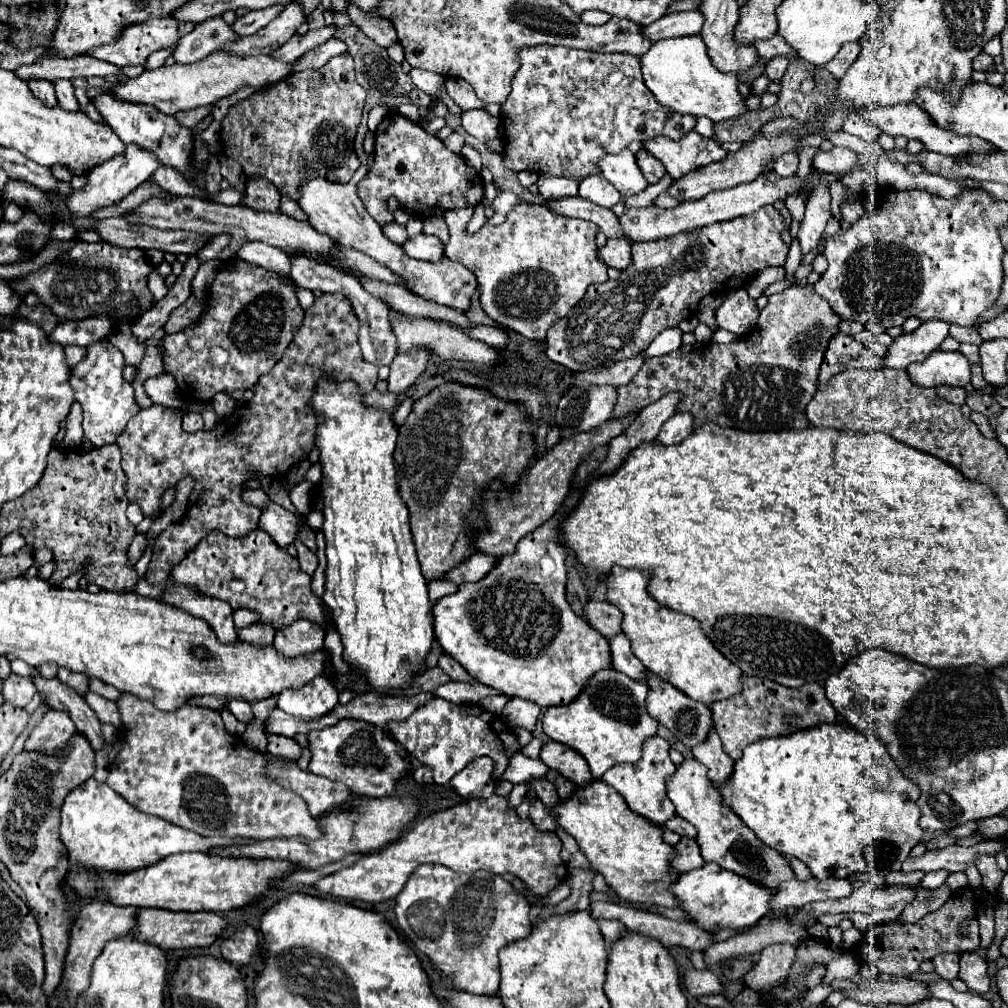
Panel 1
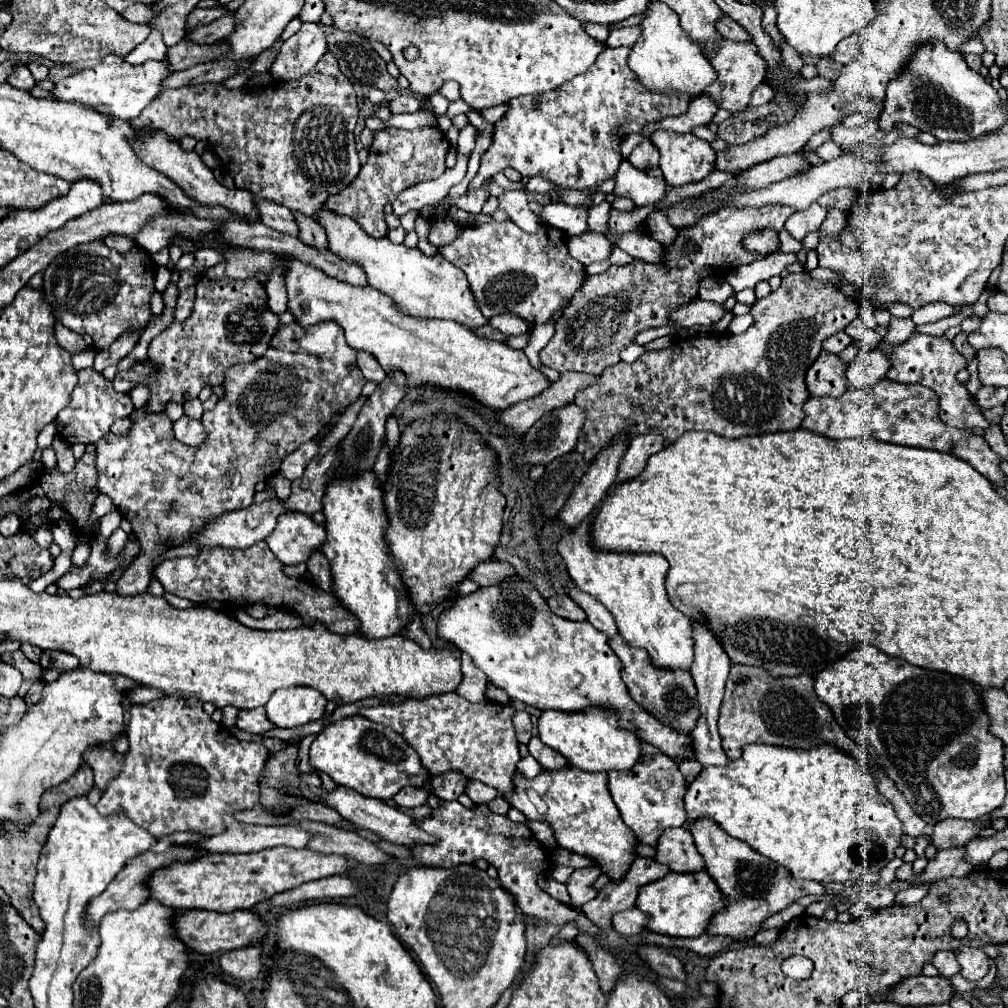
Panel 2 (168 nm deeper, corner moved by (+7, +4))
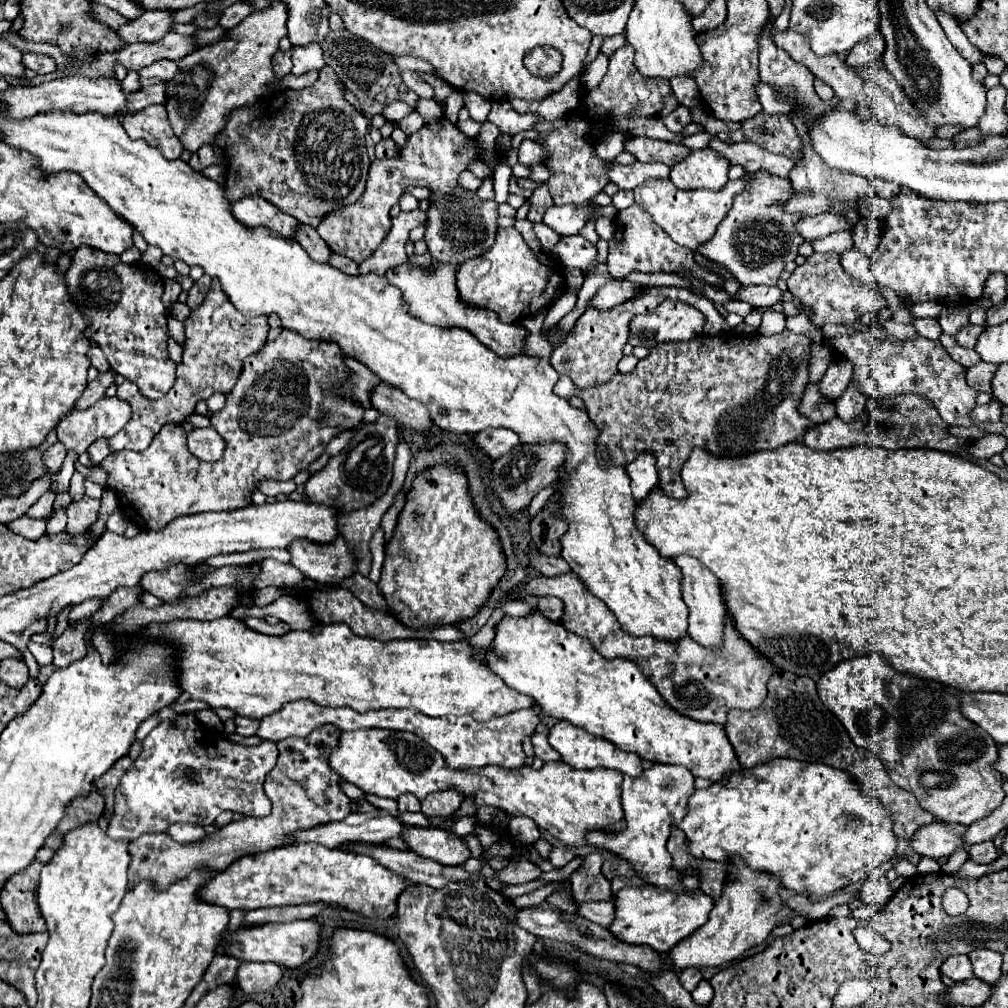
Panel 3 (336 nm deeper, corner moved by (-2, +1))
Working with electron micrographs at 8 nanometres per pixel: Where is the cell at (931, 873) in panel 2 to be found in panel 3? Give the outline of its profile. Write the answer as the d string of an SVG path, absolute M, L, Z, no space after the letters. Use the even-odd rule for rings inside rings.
M981 842L981 844L973 844L969 848L969 858L977 864L989 864L993 860L997 860L997 850L993 846L993 842Z

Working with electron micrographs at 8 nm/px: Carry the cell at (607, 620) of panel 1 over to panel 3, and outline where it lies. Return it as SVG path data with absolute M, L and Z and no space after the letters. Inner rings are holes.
M543 596L543 598L539 598L539 610L541 610L541 614L545 614L549 620L553 620L553 622L561 622L565 604L563 604L559 598Z

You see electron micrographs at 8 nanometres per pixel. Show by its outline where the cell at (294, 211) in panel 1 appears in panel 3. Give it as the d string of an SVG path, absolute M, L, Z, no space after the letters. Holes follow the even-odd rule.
M331 252L329 264L335 266L337 270L345 272L345 274L357 274L357 264L353 264L353 260L349 260L349 258L345 258L345 256L337 256L335 252Z

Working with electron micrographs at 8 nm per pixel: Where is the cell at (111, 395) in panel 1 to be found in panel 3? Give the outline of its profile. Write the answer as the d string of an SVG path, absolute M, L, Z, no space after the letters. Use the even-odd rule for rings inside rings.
M103 396L93 408L75 410L65 416L57 426L57 438L67 450L83 454L95 440L115 436L129 422L129 416L131 408L127 400Z

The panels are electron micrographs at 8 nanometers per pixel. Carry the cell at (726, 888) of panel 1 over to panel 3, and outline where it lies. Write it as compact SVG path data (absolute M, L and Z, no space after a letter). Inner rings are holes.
M625 886L615 896L615 920L609 926L609 930L623 942L629 944L647 944L657 952L669 952L675 944L691 936L697 928L701 928L709 912L713 910L715 902L711 896L705 896L705 892L697 890L685 890L685 892L673 892L673 890L661 890L655 886L643 886L633 888Z

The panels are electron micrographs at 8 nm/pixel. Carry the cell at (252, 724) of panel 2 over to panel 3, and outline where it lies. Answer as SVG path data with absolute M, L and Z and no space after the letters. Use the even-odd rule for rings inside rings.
M235 716L235 724L237 724L237 734L241 734L241 736L253 736L253 734L257 734L259 720L245 720L241 716Z

